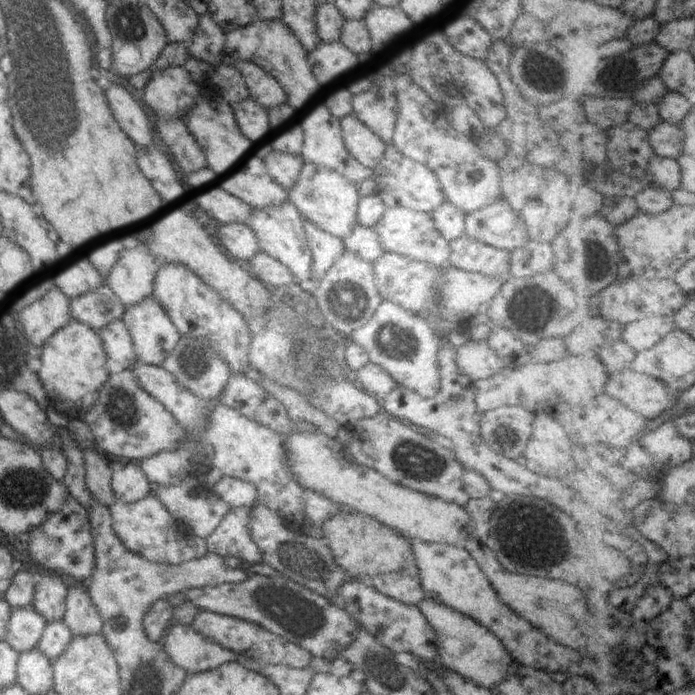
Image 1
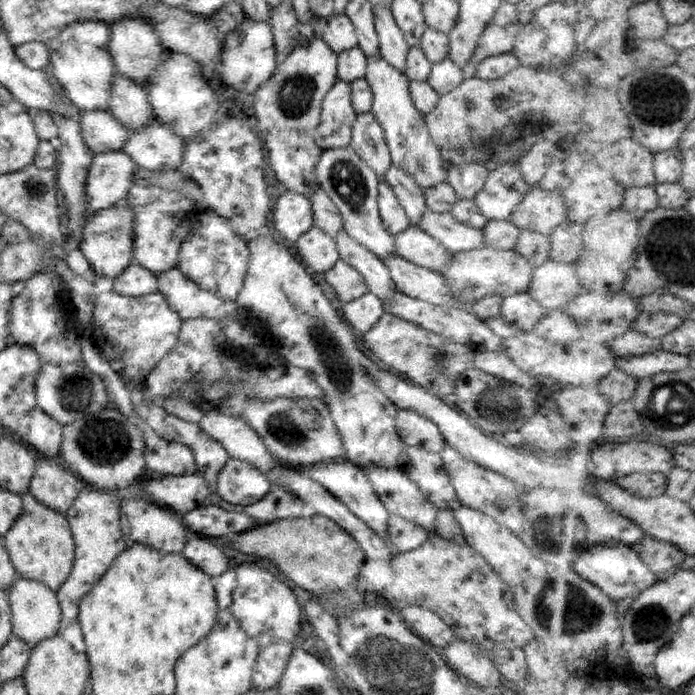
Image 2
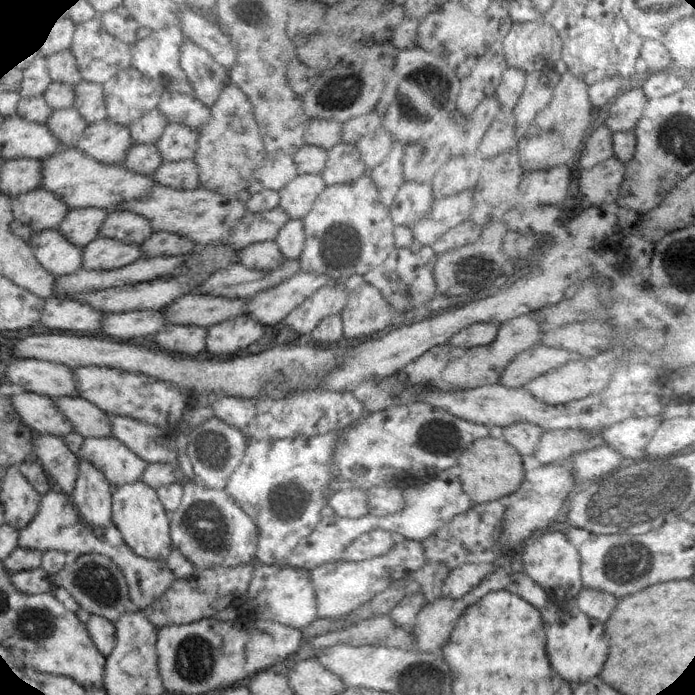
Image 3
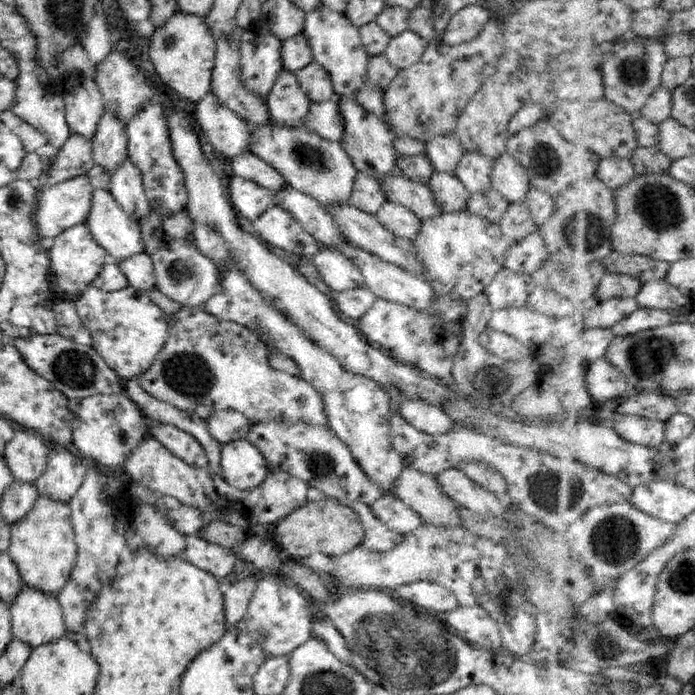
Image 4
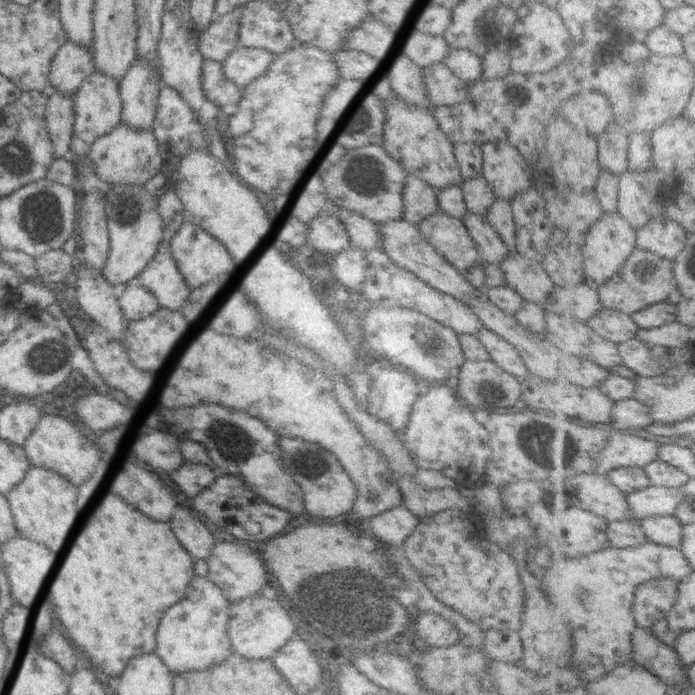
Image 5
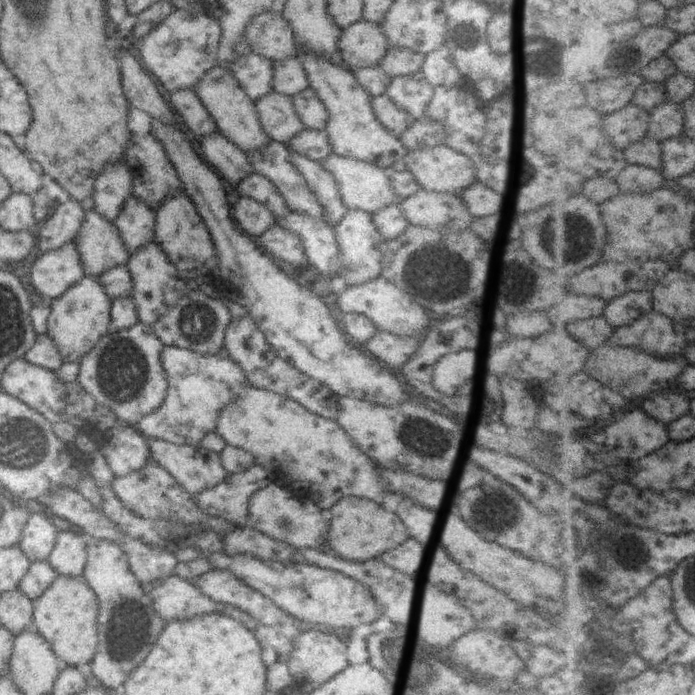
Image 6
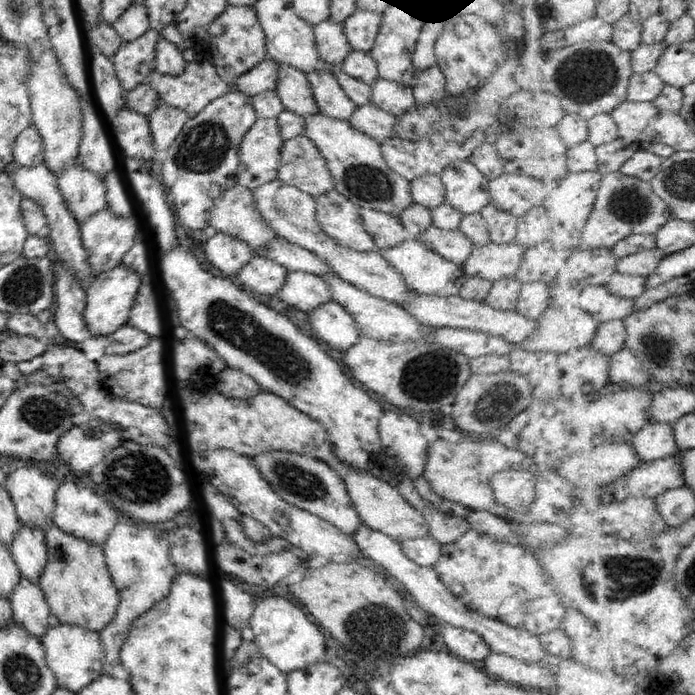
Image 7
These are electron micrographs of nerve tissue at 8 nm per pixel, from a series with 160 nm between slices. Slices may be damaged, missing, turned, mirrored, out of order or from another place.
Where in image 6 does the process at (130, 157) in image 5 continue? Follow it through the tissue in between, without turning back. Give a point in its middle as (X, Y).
(52, 275)

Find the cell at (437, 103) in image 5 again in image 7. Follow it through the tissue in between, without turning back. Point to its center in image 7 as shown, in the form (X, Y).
(375, 123)

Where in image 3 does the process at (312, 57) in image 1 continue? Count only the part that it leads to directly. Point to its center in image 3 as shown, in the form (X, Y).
(69, 129)

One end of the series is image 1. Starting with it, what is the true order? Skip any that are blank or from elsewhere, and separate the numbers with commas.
1, 6, 3, 4, 2, 7, 5

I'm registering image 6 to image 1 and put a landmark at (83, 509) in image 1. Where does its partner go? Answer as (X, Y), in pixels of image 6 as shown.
(76, 469)

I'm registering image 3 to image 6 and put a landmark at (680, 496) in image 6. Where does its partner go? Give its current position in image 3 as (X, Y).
(675, 190)

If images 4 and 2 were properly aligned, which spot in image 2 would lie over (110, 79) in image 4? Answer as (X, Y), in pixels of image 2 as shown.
(136, 73)

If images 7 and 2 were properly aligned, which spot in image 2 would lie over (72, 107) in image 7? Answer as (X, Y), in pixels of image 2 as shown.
(99, 28)

